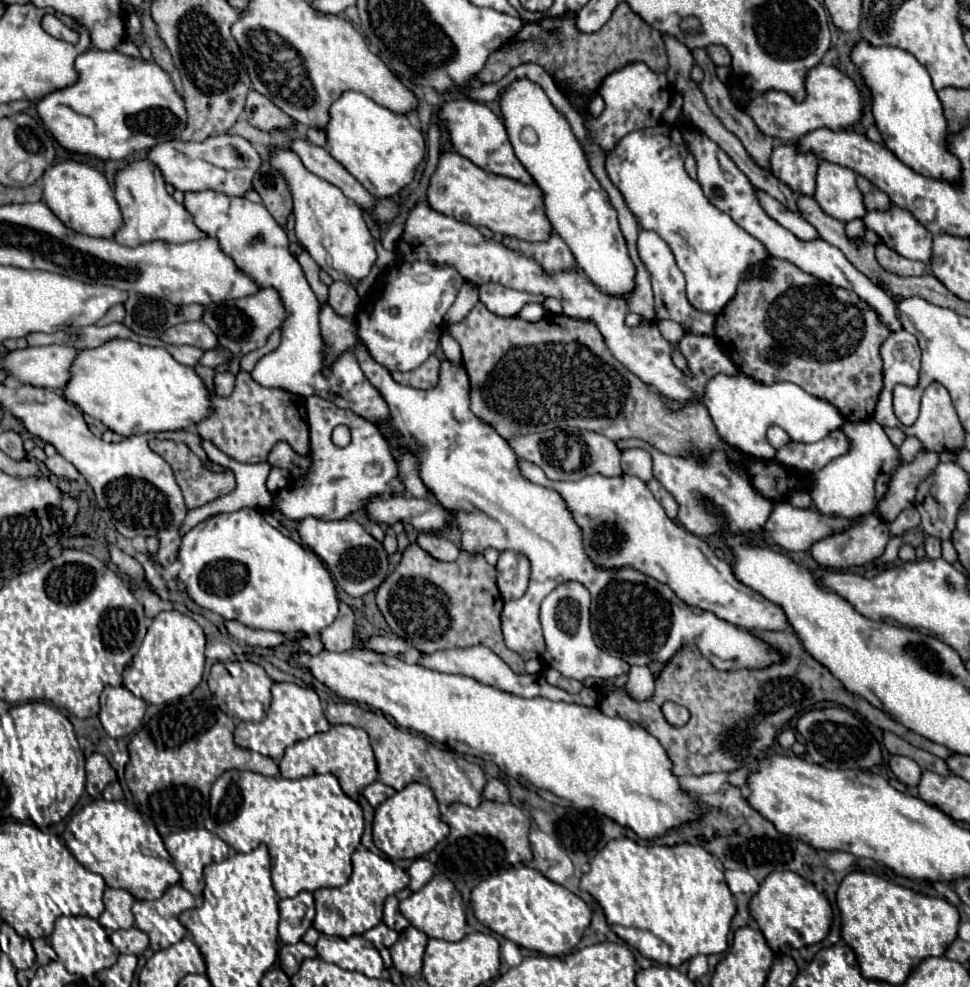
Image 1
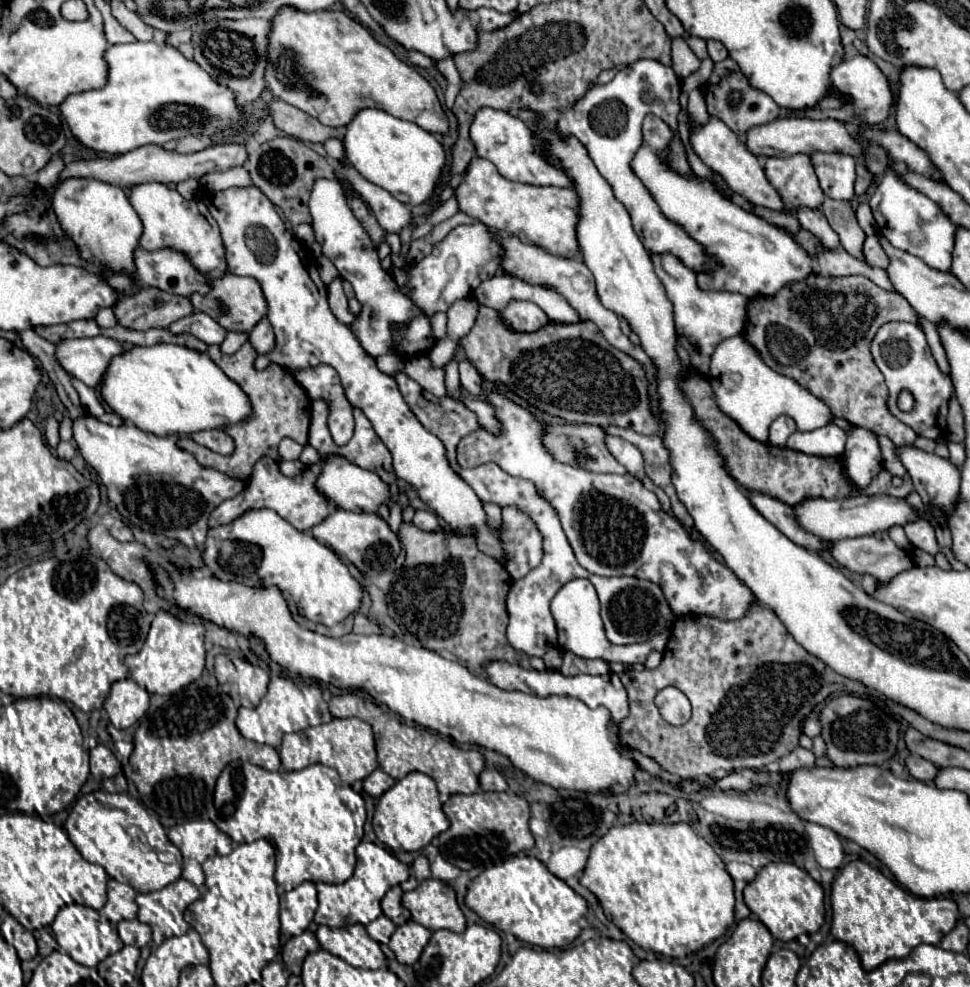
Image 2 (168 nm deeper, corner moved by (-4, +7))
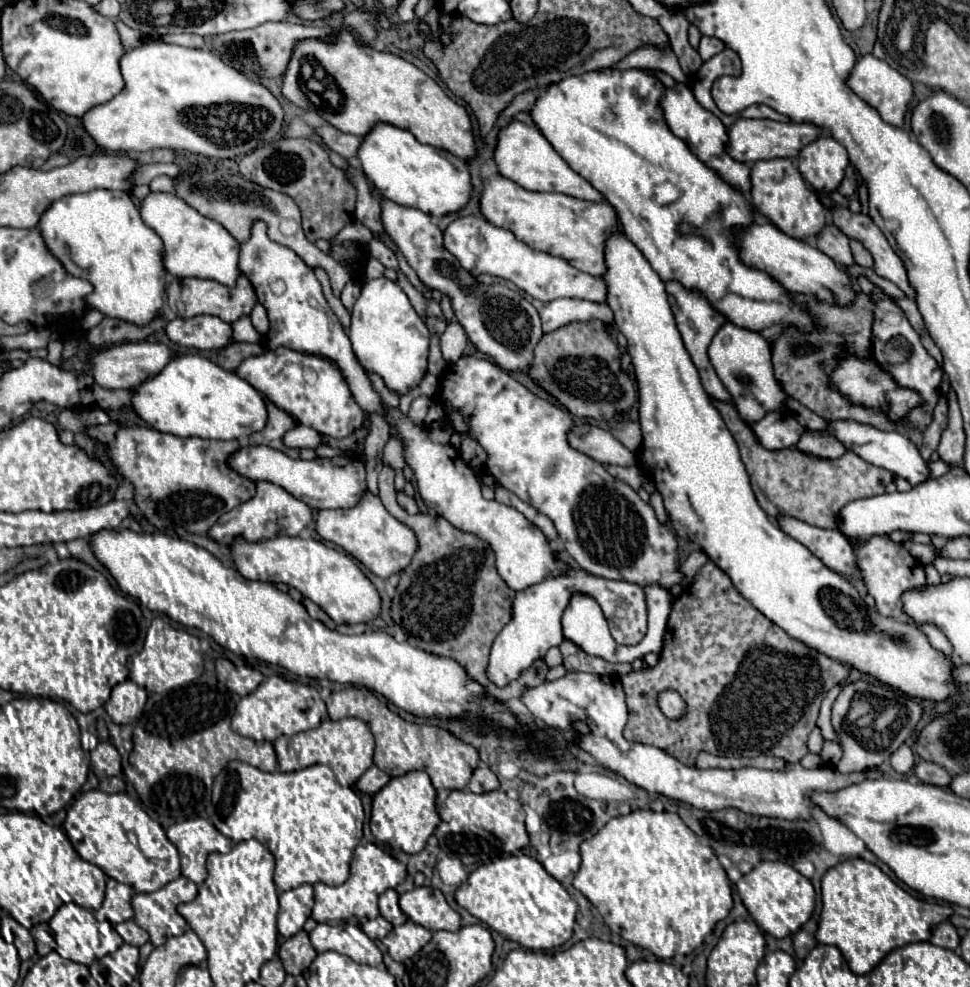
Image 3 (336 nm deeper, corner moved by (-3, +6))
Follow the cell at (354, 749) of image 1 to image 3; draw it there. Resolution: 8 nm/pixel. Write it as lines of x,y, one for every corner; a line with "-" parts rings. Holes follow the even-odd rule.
342,718
342,720
324,720
318,728
298,732
294,736
280,736
274,742
278,756
278,766
282,772
302,770
314,764
330,766
342,786
354,786
358,778
372,766
374,754
374,736
368,724
360,718

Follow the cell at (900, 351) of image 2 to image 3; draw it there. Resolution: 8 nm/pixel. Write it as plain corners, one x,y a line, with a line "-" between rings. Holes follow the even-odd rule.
858,276
858,286
862,288
864,294
870,296
870,300
874,302
874,326
872,326
872,356
882,362
884,370
888,370
894,380
900,386
918,390
924,398
924,406
920,406
918,410
912,410
904,420
902,426
906,430
916,428
916,430
924,430
930,422
932,422
932,412
934,406
938,402
940,396
940,382
942,382
942,370
938,368
938,364
934,362
934,358
926,352
926,348
920,342
920,336
916,334
916,330
910,326
908,318
904,316
902,308
896,306
896,302
882,292
882,288
878,288
876,284
872,284
866,276

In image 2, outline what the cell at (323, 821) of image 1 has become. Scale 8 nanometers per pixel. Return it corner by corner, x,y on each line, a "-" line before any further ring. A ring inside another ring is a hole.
249,761
229,763
215,787
215,807
219,813
219,823
215,823
223,833
227,833
235,843
253,843
257,839
267,839
277,853
275,881
283,891
291,891
303,881
323,881
323,883
345,883
355,869
355,847
363,839
365,825
365,803
359,793
345,785
339,773
327,765
309,765
301,771
267,771

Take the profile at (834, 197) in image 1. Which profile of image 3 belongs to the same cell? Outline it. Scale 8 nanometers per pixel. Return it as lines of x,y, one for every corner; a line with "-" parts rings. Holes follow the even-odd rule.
820,134
798,154
798,170
818,194
834,192
844,178
846,166
846,148
828,134

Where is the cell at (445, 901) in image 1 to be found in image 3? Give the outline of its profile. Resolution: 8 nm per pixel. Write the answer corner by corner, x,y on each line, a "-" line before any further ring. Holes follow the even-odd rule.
420,886
402,894
400,908
412,922
418,922
418,926
424,926
430,932
456,932
462,926
460,914
448,906
444,894
430,886

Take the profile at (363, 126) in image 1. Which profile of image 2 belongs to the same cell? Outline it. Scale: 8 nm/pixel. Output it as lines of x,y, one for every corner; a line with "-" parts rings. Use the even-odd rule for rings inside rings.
359,109
345,127
343,137
347,161
371,183
389,191
405,205
419,205
431,199
445,165
445,151
435,135
421,129
417,123
397,119
383,109

